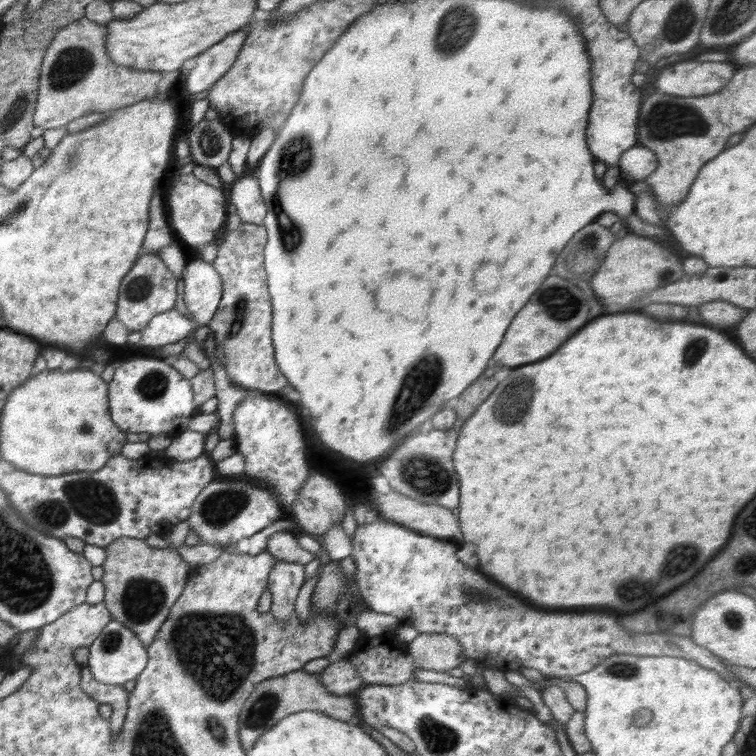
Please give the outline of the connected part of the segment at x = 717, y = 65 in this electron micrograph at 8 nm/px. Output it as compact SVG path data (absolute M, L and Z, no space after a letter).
M678 62L662 70L654 88L662 95L697 97L714 93L730 82L737 68L730 62Z

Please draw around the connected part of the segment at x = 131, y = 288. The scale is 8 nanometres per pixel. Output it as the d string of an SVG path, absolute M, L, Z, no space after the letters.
M143 254L121 282L115 318L130 332L142 331L154 316L175 308L177 288L178 279L164 261L158 255Z

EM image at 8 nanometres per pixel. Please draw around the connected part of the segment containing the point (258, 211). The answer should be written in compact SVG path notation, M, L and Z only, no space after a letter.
M242 176L231 185L231 204L236 206L236 213L241 221L263 224L267 213L260 185L254 176Z

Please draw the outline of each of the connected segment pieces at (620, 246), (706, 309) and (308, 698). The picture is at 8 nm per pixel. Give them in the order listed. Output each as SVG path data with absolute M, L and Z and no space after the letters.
M628 232L623 238L615 239L608 248L604 261L589 284L599 301L599 306L620 306L628 310L634 308L634 304L638 303L646 292L668 286L684 275L683 262L680 262L670 250L666 250L650 237Z
M713 300L697 307L700 316L714 328L738 326L749 316L749 309L735 306L727 300Z
M300 669L262 681L246 699L238 720L238 739L240 739L242 747L244 747L244 751L249 751L256 744L256 740L264 732L270 730L274 724L278 724L282 718L308 709L326 713L330 717L346 721L351 725L363 723L360 720L360 713L358 713L360 712L360 705L358 705L356 695L352 695L352 693L342 695L330 693L320 683L320 679L316 674Z

